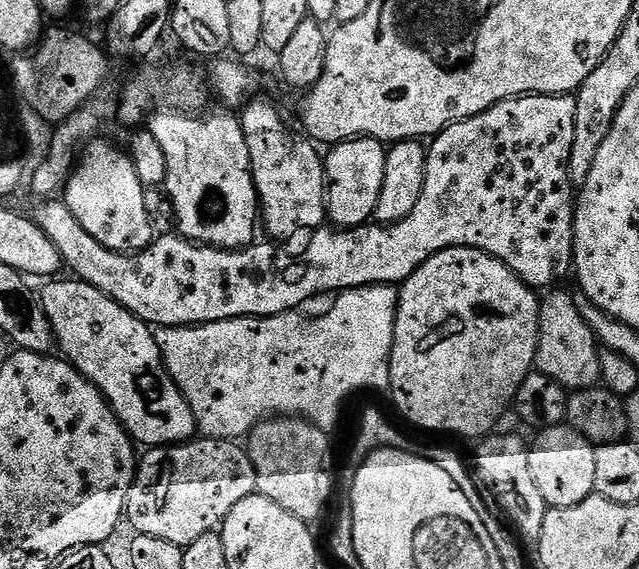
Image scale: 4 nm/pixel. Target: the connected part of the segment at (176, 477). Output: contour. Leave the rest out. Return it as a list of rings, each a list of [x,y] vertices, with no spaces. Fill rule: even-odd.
[[[192,438],[181,444],[148,448],[142,453],[135,470],[135,481],[129,490],[126,523],[132,524],[138,535],[149,538],[165,538],[178,548],[188,548],[201,534],[216,531],[224,518],[245,498],[256,495],[257,474],[253,470],[251,457],[246,447],[230,440],[212,440],[210,438]]]

